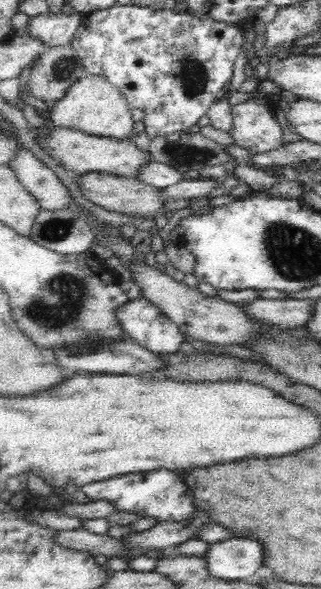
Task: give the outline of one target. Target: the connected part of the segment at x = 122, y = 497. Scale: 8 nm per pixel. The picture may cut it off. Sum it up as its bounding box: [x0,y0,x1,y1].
[80,470,197,523]

